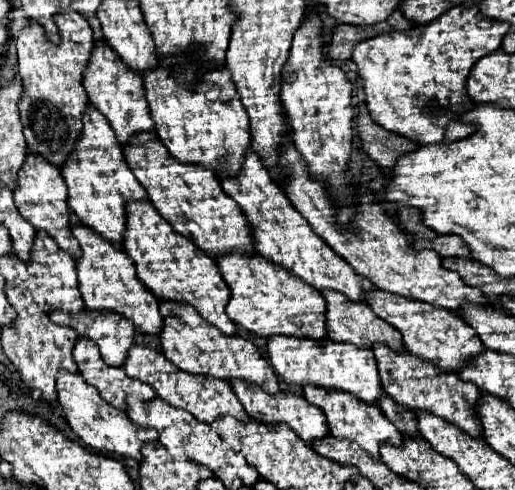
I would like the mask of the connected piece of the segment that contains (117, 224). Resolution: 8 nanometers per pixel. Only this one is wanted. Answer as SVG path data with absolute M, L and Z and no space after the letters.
M91 105L83 113L83 131L77 139L71 155L67 157L63 169L63 179L67 183L67 203L75 215L105 237L111 243L121 243L125 231L125 205L129 199L145 199L147 193L129 169L123 147L115 137L109 121Z

